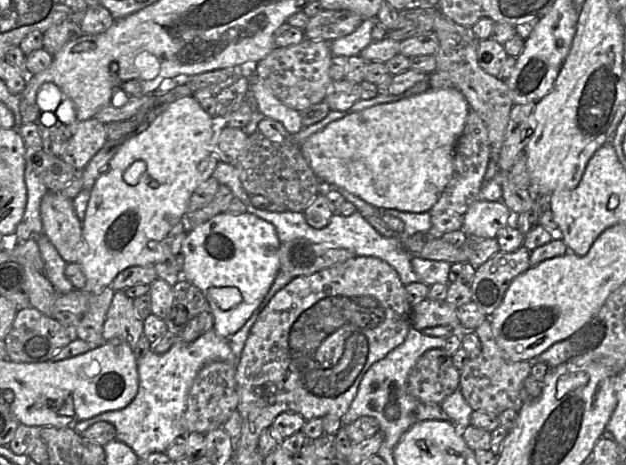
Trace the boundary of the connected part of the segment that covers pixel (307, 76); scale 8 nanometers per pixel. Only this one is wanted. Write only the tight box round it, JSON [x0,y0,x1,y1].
[255,39,333,112]

